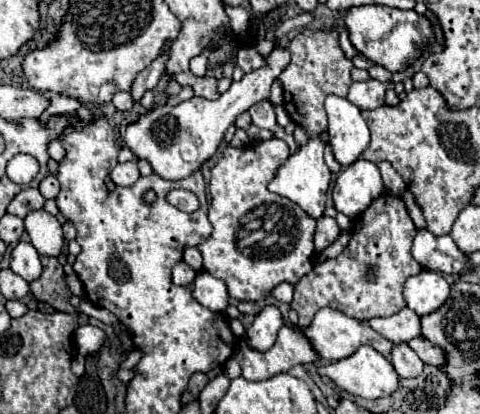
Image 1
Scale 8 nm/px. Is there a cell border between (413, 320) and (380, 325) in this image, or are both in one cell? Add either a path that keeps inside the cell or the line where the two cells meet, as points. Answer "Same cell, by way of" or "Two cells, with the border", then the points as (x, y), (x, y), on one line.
Same cell, by way of (394, 332)

